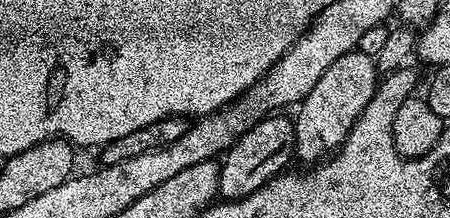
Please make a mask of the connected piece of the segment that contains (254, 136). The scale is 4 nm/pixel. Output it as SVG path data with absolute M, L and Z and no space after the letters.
M268 113L232 147L228 147L219 163L219 195L227 201L238 201L261 189L270 179L288 170L286 155L295 150L295 120L287 113Z

